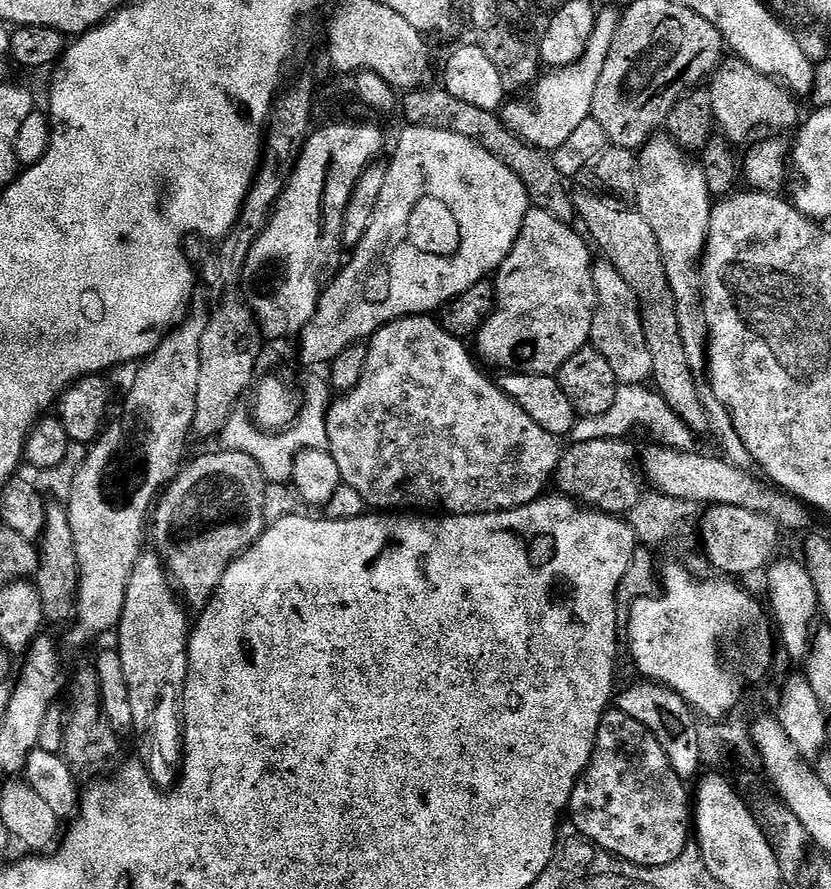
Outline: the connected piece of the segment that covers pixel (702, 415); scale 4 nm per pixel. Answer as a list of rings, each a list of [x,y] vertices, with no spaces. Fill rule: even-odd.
[[[580,190],[580,193],[577,191],[573,195],[572,205],[576,207],[579,223],[584,223],[583,231],[590,237],[591,243],[595,245],[598,252],[598,247],[600,247],[600,252],[604,255],[601,257],[607,263],[612,264],[614,270],[618,270],[618,274],[622,274],[622,278],[626,278],[626,286],[630,286],[630,290],[634,290],[634,298],[640,303],[642,334],[646,334],[646,347],[650,349],[650,366],[652,367],[650,380],[656,392],[662,394],[662,398],[666,398],[670,410],[674,410],[674,414],[678,414],[678,418],[682,418],[682,422],[686,422],[686,426],[690,426],[692,432],[707,433],[709,427],[706,406],[701,391],[696,386],[695,373],[690,370],[686,352],[682,347],[682,336],[678,330],[678,316],[674,306],[674,290],[670,290],[670,278],[666,278],[662,250],[658,250],[658,238],[654,238],[654,230],[651,228],[650,222],[646,222],[646,218],[642,218],[642,214],[638,210],[629,210],[611,199],[598,197],[586,190]]]

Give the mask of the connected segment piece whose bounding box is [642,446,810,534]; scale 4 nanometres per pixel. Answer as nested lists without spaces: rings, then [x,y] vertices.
[[[652,446],[652,449],[650,449],[645,456],[643,453],[642,476],[647,483],[649,480],[649,482],[652,483],[651,487],[655,489],[655,491],[661,492],[663,496],[676,498],[693,506],[709,504],[708,506],[736,506],[738,508],[745,508],[754,514],[760,514],[772,520],[776,523],[781,533],[784,534],[788,534],[788,532],[800,532],[807,526],[808,515],[810,515],[810,509],[807,504],[781,494],[767,483],[764,483],[765,485],[759,484],[759,482],[751,476],[751,471],[738,468],[735,464],[729,464],[727,459],[719,459],[720,460],[715,460],[712,456],[703,456],[699,450],[676,452],[673,448]]]

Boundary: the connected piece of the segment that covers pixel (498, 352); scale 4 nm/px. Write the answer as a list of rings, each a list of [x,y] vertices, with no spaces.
[[[532,208],[526,214],[516,244],[495,273],[496,299],[491,305],[492,313],[476,336],[474,352],[485,365],[501,368],[499,371],[504,374],[521,372],[526,376],[556,376],[566,361],[589,343],[596,313],[593,249],[589,241],[574,229],[572,224],[562,223],[557,216],[543,212],[541,208]]]

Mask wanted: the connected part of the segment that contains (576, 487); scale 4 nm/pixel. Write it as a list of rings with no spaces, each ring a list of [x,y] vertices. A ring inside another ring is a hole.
[[[627,439],[599,440],[572,444],[563,449],[556,467],[554,484],[557,484],[559,495],[567,496],[577,504],[599,510],[607,516],[624,518],[633,510],[642,498],[640,484],[642,476],[638,471],[638,452]]]

